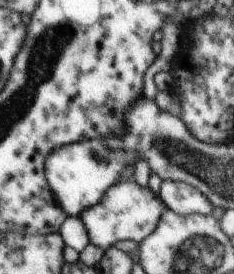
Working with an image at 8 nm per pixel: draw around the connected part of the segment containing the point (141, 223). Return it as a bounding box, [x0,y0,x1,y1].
[80,181,165,250]

